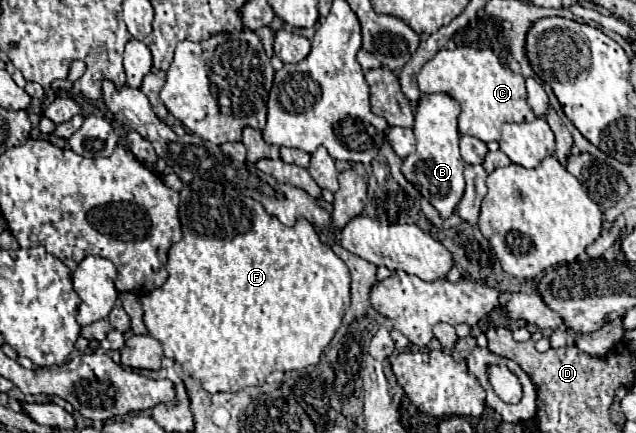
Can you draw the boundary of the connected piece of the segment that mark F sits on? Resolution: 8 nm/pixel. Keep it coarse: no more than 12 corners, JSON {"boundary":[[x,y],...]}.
{"boundary":[[195,179],[149,335],[209,393],[317,365],[351,303],[309,221]]}

